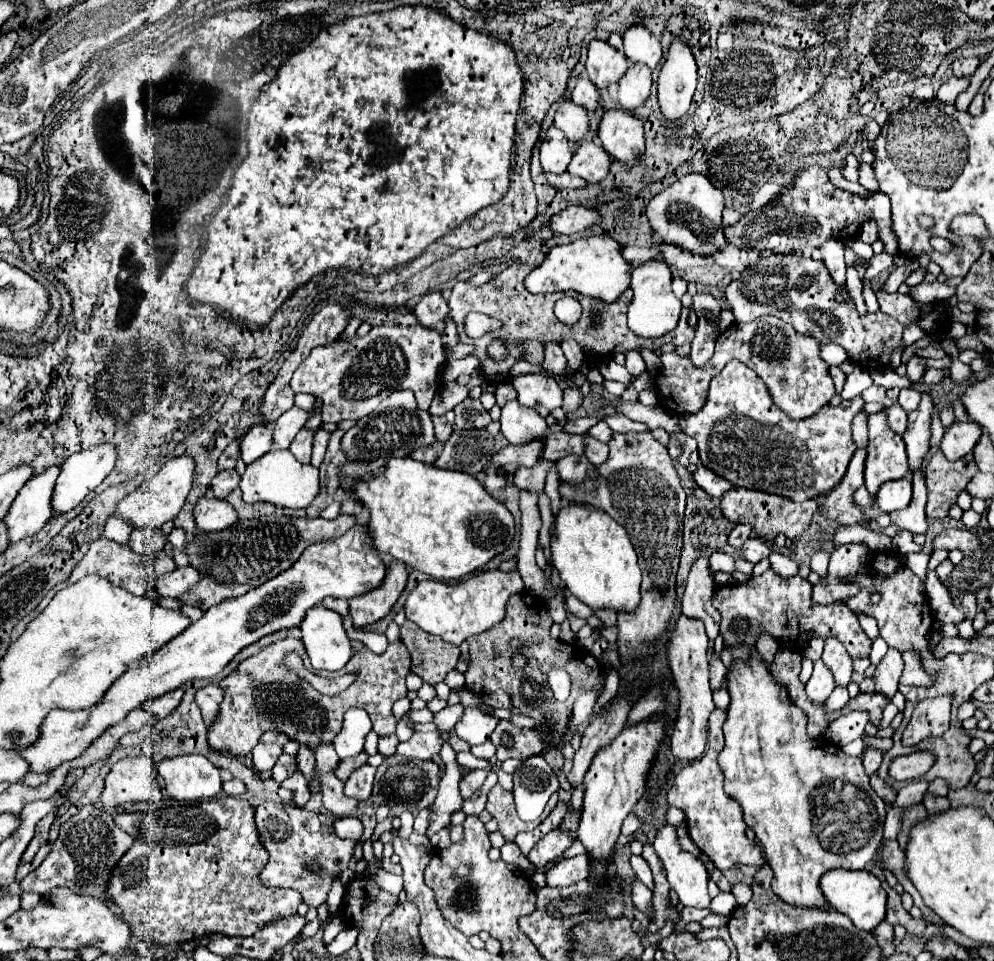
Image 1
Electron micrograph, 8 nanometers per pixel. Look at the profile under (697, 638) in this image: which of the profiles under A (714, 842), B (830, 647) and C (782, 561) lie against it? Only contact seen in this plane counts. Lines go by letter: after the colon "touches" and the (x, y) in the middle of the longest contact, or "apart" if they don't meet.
A: touches (706, 738)
B: apart
C: apart

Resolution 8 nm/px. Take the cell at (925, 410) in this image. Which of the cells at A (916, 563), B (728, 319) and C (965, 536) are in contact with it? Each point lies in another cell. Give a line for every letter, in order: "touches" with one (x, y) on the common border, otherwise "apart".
A: apart
B: apart
C: apart

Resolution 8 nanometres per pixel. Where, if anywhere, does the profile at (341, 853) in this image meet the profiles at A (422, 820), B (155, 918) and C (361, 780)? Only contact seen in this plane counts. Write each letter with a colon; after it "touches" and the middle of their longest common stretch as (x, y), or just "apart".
A: apart
B: touches (267, 861)
C: apart

